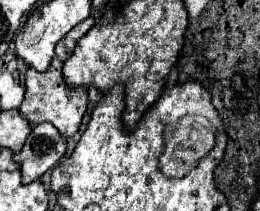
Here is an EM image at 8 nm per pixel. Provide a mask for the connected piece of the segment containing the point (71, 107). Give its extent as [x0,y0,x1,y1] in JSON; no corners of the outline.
[19,18,95,138]

